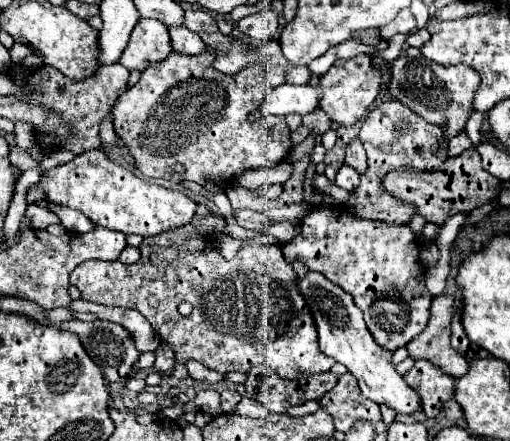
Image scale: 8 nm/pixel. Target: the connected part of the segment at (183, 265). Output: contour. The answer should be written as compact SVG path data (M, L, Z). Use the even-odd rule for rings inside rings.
M200 204L198 210L196 210L194 220L192 220L188 226L182 226L182 228L178 228L178 230L168 230L168 232L164 232L164 234L146 238L146 240L142 242L142 246L140 246L140 254L142 254L142 256L140 256L140 260L138 260L136 264L126 266L126 264L122 264L120 260L114 260L114 262L86 260L86 262L78 264L78 266L74 268L74 272L70 274L70 284L74 284L74 286L82 292L82 298L88 300L88 302L98 302L98 304L106 304L106 306L122 306L122 308L138 310L138 312L152 324L152 328L158 332L160 340L172 344L178 362L186 362L186 360L194 358L194 360L202 362L206 368L220 372L222 376L226 376L226 374L230 374L230 372L246 372L248 368L252 368L252 366L256 366L256 364L264 364L264 366L272 368L280 378L286 378L286 380L296 380L296 378L300 378L300 376L328 372L328 370L334 366L334 360L328 358L328 356L318 348L318 334L316 334L314 318L312 318L312 314L310 314L310 310L308 310L308 306L306 306L302 294L298 292L298 286L296 286L296 278L298 278L298 276L296 276L296 272L292 270L292 266L284 260L282 248L280 248L280 246L244 246L244 248L238 250L238 254L236 254L232 260L226 260L226 258L222 258L222 254L220 254L210 242L200 244L200 240L194 236L194 222L198 222L200 218L204 218L204 216L208 216L208 214L210 214L210 210ZM182 302L190 302L190 304L194 306L194 310L192 310L190 316L184 316L184 318L180 316L178 306L180 306Z

